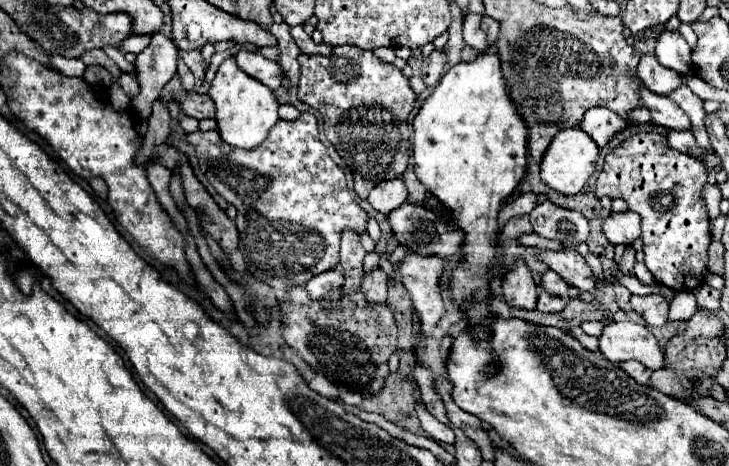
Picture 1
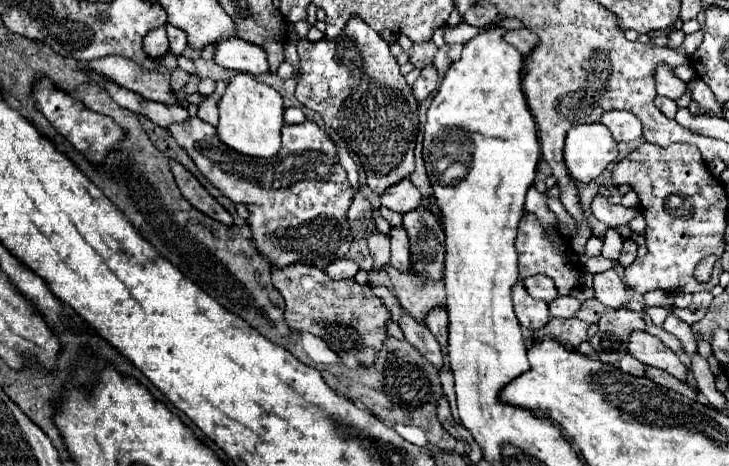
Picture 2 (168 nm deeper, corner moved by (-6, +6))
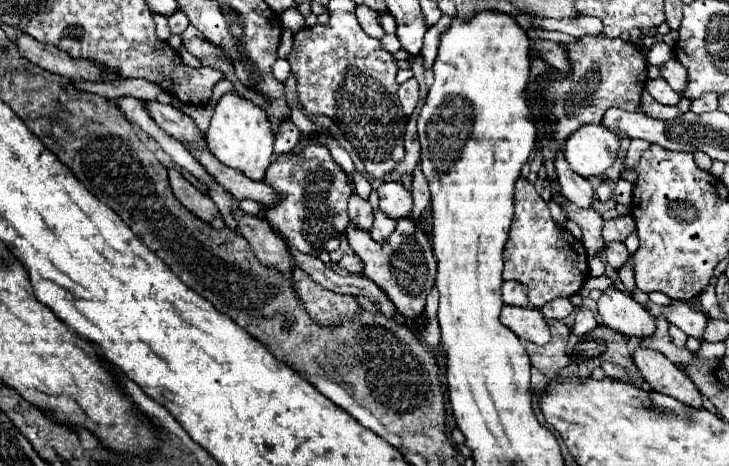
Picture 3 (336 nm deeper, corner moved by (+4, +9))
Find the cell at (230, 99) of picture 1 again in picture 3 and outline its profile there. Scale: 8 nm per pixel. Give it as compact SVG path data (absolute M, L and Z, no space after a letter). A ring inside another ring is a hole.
M234 93L222 95L214 107L214 115L212 115L212 121L210 121L210 127L204 135L204 139L206 139L210 153L216 155L218 161L244 173L252 181L264 179L266 169L272 163L274 133L268 125L268 119L266 119L266 113L262 107L258 107L252 101L238 97Z

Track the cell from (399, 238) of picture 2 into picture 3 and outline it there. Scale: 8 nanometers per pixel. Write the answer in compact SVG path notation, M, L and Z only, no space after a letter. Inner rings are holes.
M380 209L374 211L374 223L370 227L370 237L374 241L386 241L386 237L392 233L392 229L396 229L396 221L390 219L386 213L382 213Z

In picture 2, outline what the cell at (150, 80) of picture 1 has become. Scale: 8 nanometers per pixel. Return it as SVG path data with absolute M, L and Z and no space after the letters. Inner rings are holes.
M166 24L166 32L168 32L168 40L170 40L168 52L174 54L176 58L182 56L184 48L186 48L186 34L180 28L174 28L172 24Z

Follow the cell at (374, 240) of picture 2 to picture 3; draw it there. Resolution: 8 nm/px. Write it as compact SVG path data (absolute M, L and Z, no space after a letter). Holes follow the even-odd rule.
M352 195L350 201L348 201L348 213L350 213L350 219L356 221L364 231L370 229L372 221L374 221L374 215L372 215L372 207L368 201L364 201L360 195Z

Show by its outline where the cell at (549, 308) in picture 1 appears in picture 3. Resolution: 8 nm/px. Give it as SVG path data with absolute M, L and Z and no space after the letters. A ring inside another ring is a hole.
M556 299L556 301L550 301L548 305L544 305L540 311L544 315L546 321L550 319L566 319L570 313L572 313L572 303L570 299Z

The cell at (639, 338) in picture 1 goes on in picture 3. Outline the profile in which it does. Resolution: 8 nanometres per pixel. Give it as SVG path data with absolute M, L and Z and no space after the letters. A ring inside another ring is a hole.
M636 347L634 363L636 363L638 371L642 373L644 381L650 385L652 391L674 397L674 399L678 399L684 405L694 407L694 409L704 407L702 395L696 389L696 385L688 379L686 373L682 373L662 353L646 349L646 347Z

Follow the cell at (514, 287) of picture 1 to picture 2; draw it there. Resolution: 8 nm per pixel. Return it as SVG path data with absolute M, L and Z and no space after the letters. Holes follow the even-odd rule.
M518 280L512 288L512 298L514 298L514 312L516 318L522 326L526 328L540 328L550 320L548 304L544 300L532 298L526 288L522 286L522 280Z

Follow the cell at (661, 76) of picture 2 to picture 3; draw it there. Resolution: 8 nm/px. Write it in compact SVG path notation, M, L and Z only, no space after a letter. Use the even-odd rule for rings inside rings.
M658 77L654 81L648 81L646 87L648 87L650 95L662 105L678 105L678 101L680 101L680 95L676 95L674 89L662 77Z

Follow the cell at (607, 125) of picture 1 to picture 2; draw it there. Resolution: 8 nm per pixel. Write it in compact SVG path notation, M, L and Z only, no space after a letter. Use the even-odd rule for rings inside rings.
M608 110L602 114L600 124L604 124L616 142L632 142L642 136L642 124L632 112Z

